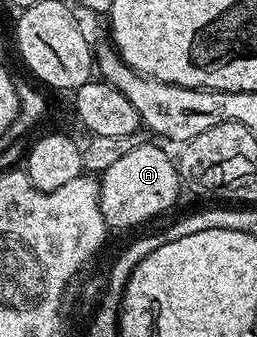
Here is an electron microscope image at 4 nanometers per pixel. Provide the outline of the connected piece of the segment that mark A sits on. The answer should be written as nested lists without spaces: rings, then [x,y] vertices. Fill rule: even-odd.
[[[143,142],[124,158],[119,158],[108,170],[101,173],[98,185],[98,205],[102,217],[106,220],[107,229],[134,228],[161,212],[166,212],[178,200],[180,177],[178,166],[173,155],[169,156],[162,148],[150,142]]]

